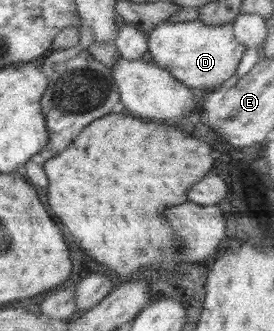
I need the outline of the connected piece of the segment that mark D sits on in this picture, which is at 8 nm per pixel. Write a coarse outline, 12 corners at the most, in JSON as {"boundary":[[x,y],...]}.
{"boundary":[[162,22],[150,60],[195,91],[228,80],[245,51],[231,24]]}

